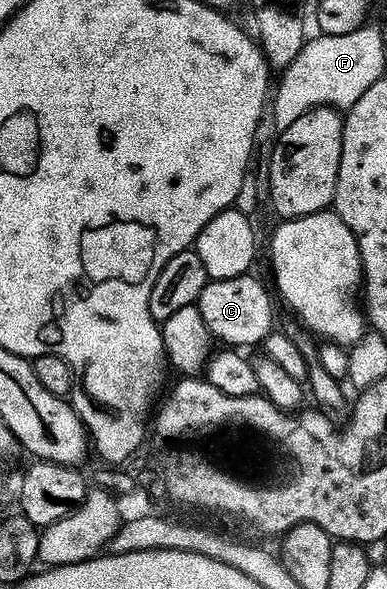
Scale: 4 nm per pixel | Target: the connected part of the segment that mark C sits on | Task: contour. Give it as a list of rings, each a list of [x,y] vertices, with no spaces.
[[[252,275],[209,280],[195,302],[196,309],[202,314],[202,322],[206,322],[209,334],[219,343],[221,340],[221,345],[256,344],[260,346],[274,330],[274,324],[272,324],[273,293],[270,288],[270,293],[268,293],[267,286],[258,277]]]

